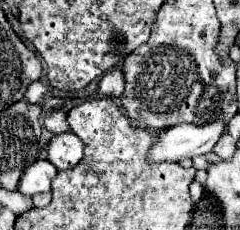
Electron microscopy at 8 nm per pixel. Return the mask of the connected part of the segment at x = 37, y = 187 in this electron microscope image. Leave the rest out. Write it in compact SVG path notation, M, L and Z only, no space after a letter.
M36 160L36 162L32 162L32 166L28 166L28 170L24 170L24 178L20 178L18 190L28 196L48 192L56 174L58 174L58 170L52 162Z

